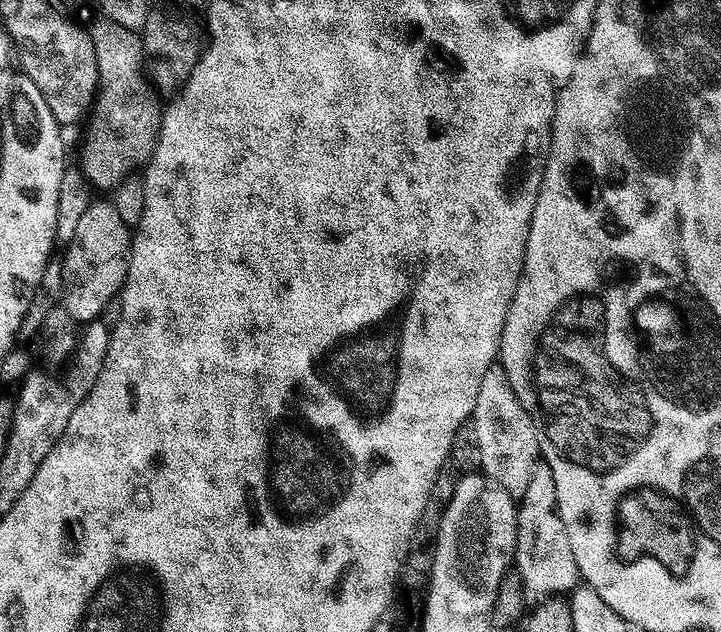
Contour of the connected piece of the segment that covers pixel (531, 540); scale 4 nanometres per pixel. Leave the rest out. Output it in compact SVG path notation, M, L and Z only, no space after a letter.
M543 462L534 466L534 474L530 474L530 486L526 486L526 494L518 500L514 572L521 580L528 602L571 593L580 580L578 562L574 562L574 550L570 550L566 526L556 509L554 474L550 474L550 466Z

